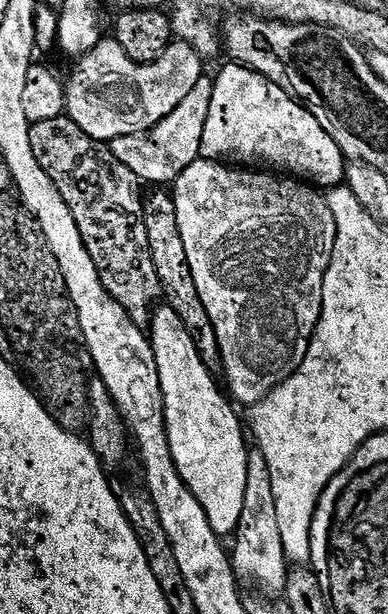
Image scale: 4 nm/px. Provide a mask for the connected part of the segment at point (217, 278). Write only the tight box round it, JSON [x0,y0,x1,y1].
[172,158,335,406]

